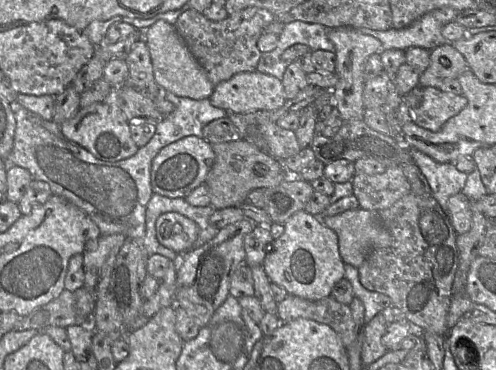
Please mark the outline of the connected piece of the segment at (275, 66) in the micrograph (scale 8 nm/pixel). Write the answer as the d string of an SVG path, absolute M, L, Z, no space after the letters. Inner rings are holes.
M294 21L284 25L278 35L278 45L270 52L261 53L256 71L272 75L282 80L290 62L283 61L281 56L285 50L295 44L307 45L311 51L326 50L336 53L336 48L328 38L328 28L317 23ZM271 57L272 65L266 65L265 59Z

